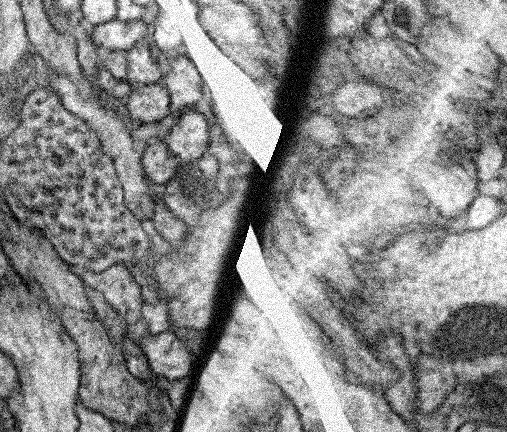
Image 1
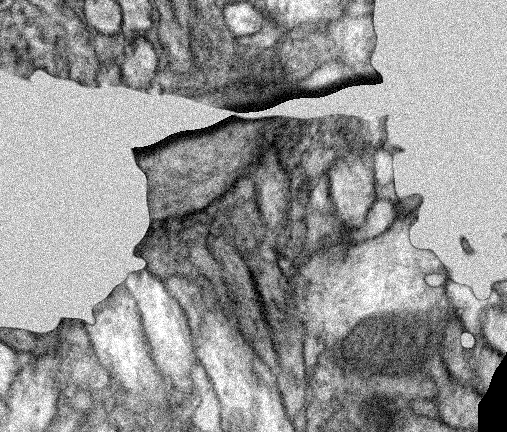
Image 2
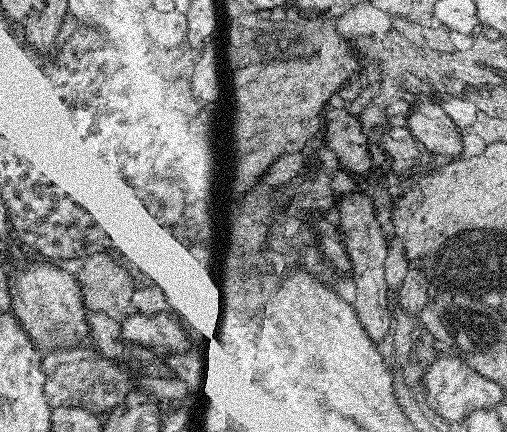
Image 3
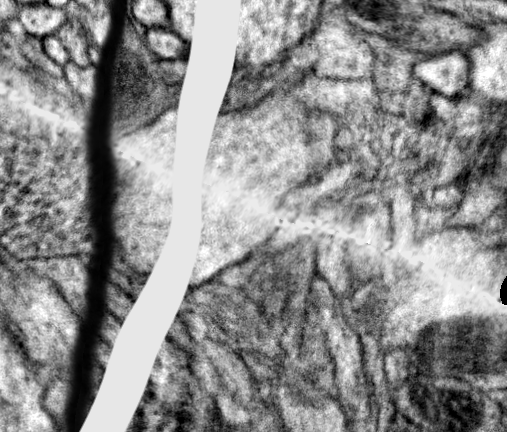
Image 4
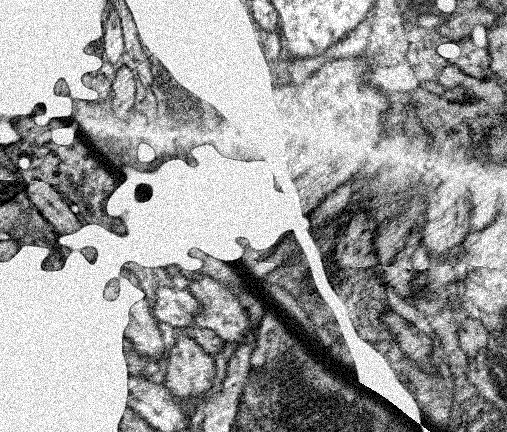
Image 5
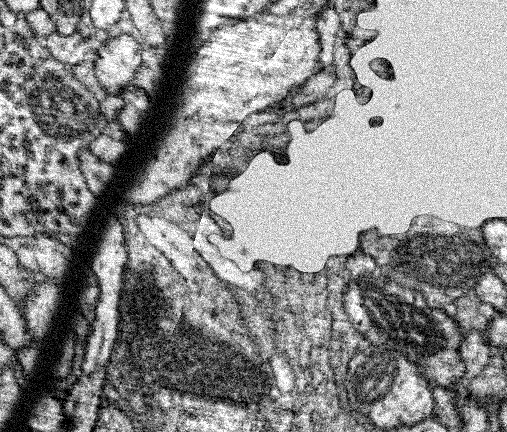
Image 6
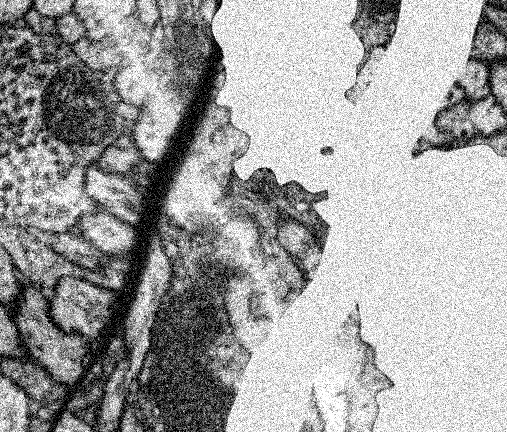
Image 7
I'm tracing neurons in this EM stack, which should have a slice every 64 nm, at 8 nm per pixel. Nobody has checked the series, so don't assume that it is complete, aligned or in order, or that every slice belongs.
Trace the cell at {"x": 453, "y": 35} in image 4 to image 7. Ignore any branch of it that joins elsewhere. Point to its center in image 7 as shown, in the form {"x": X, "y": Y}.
{"x": 488, "y": 44}

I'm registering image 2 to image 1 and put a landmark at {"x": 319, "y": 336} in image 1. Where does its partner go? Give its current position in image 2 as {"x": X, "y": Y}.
{"x": 234, "y": 333}

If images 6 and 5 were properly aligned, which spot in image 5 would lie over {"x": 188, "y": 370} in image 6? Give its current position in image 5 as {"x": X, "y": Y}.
{"x": 309, "y": 417}

